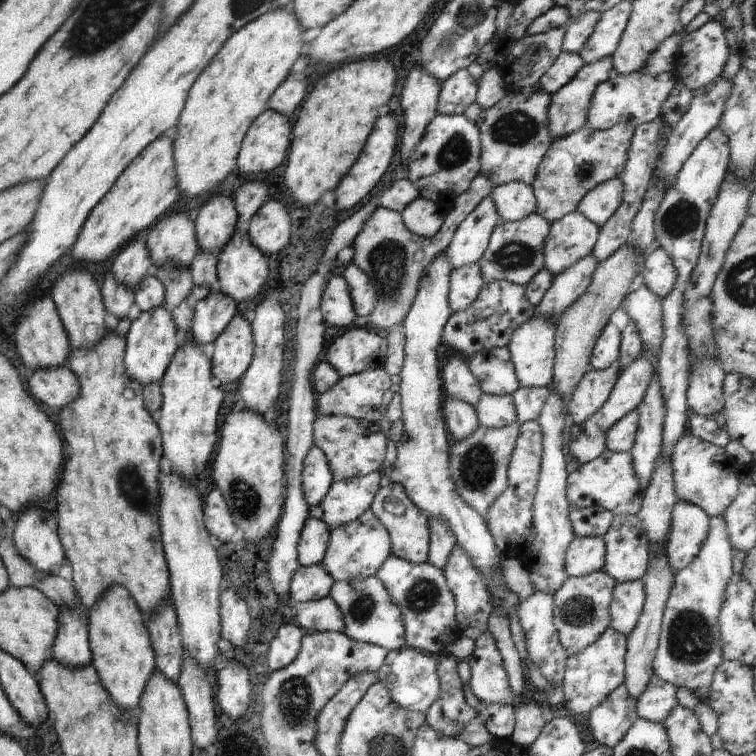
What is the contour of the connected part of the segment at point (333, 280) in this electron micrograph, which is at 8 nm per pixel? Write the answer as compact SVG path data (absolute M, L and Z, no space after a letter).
M332 275L326 280L320 310L325 322L334 328L350 328L354 324L363 322L354 312L348 284L342 275Z

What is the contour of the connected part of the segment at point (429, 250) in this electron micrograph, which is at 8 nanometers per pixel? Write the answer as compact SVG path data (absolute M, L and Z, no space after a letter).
M479 174L470 182L470 188L466 192L460 193L452 202L452 211L447 214L446 222L443 223L440 232L431 239L412 234L406 228L401 213L395 210L378 207L370 214L370 218L366 220L360 234L351 244L355 251L353 263L368 275L370 282L374 284L378 298L376 308L364 321L377 330L387 331L404 322L408 309L414 302L424 270L452 242L458 225L462 224L464 218L478 206L479 202L482 202L482 198L491 194L492 188L490 180L484 174Z

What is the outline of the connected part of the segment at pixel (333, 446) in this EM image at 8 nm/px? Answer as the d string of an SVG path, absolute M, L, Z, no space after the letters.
M318 415L313 424L313 442L326 456L332 478L336 482L379 472L383 468L388 446L388 438L379 423L340 415Z

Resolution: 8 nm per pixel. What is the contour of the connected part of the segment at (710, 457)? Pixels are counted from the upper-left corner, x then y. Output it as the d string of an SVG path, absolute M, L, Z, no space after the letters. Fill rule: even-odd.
M689 432L684 433L674 445L671 468L678 502L700 506L709 518L723 516L723 512L738 496L739 467L735 460L723 448L704 442Z

